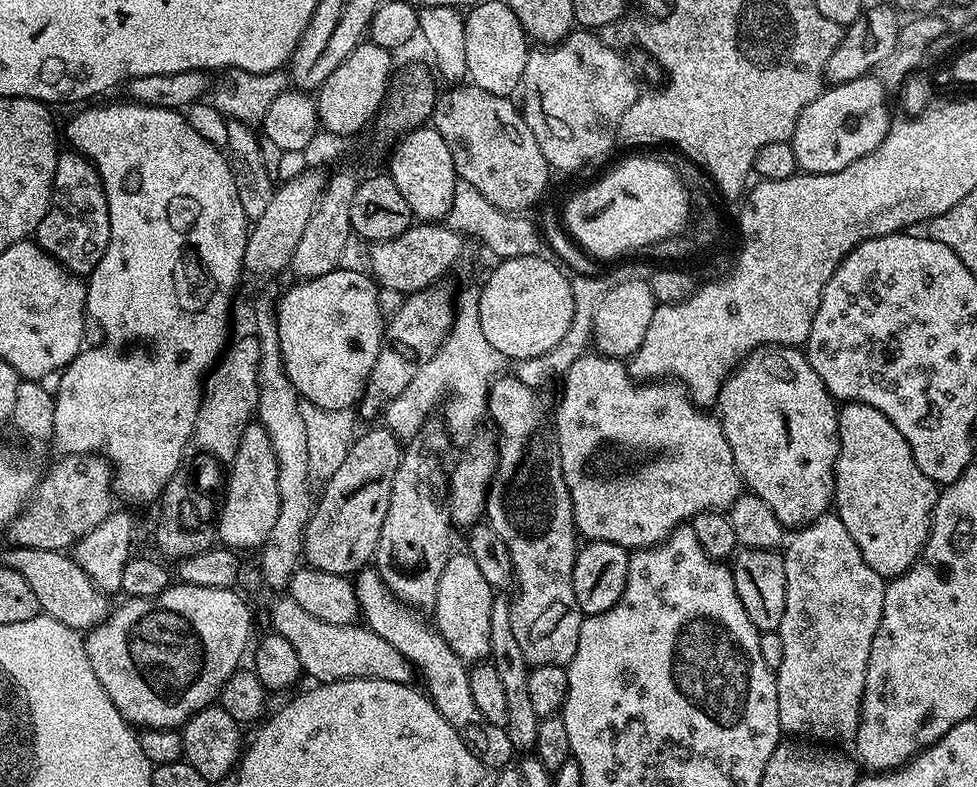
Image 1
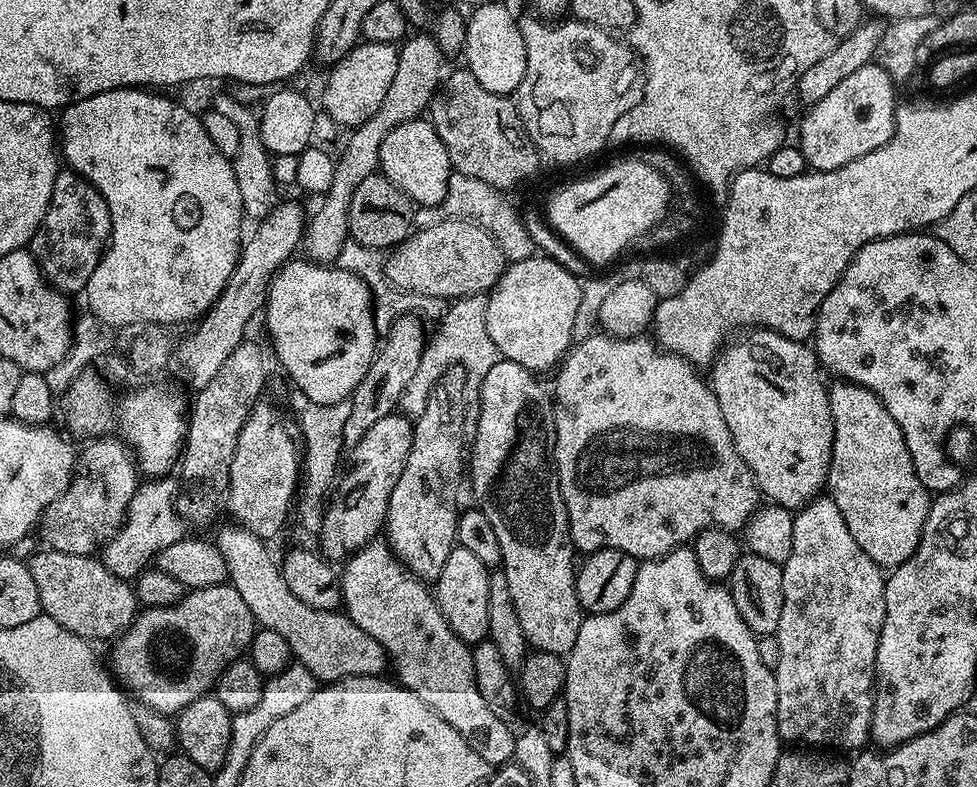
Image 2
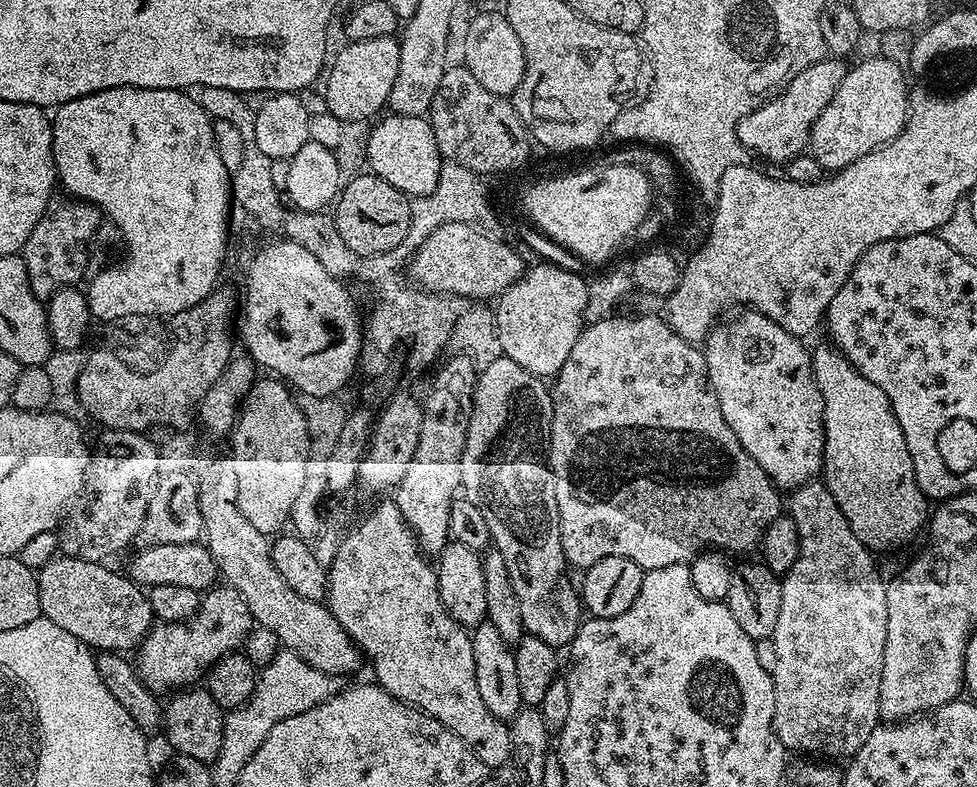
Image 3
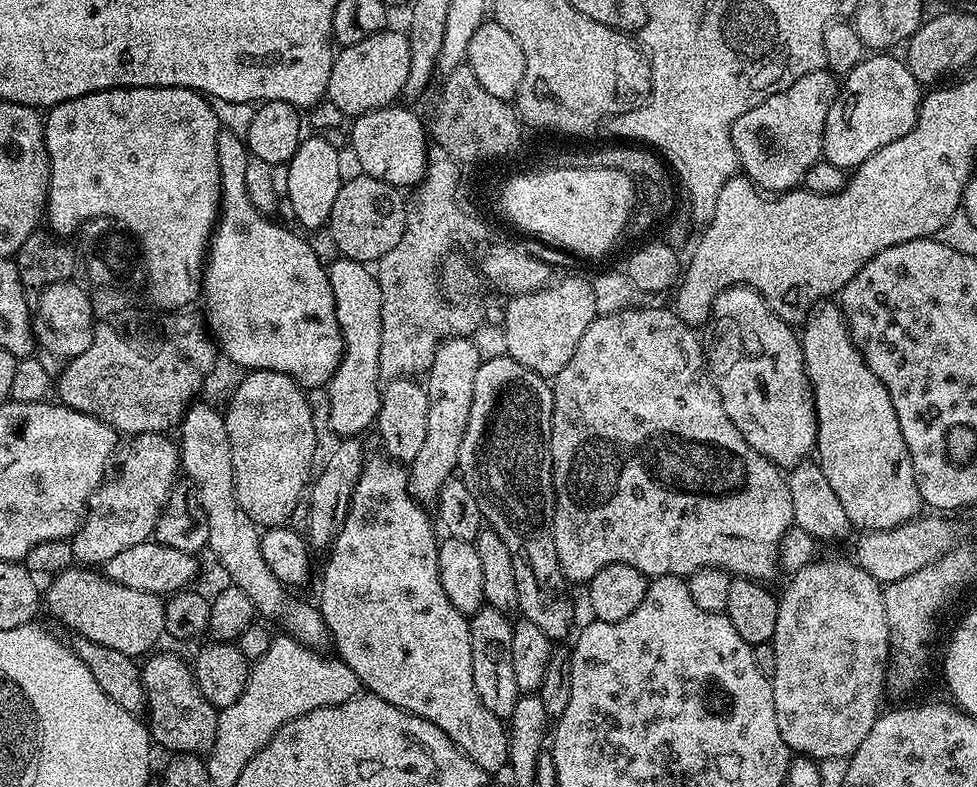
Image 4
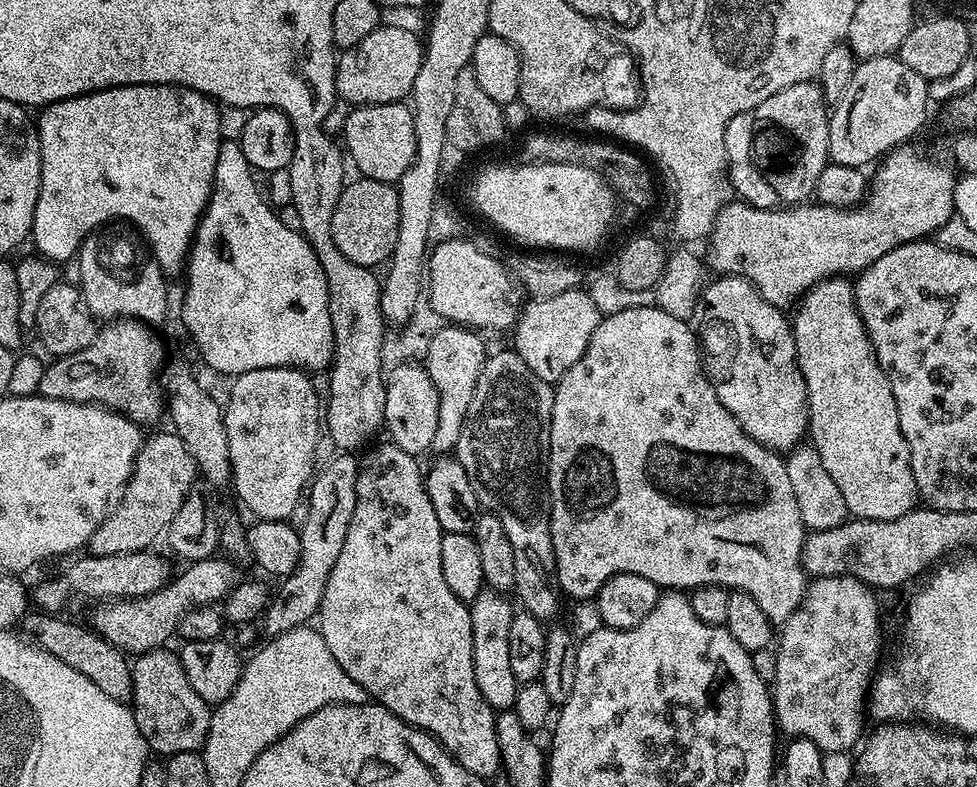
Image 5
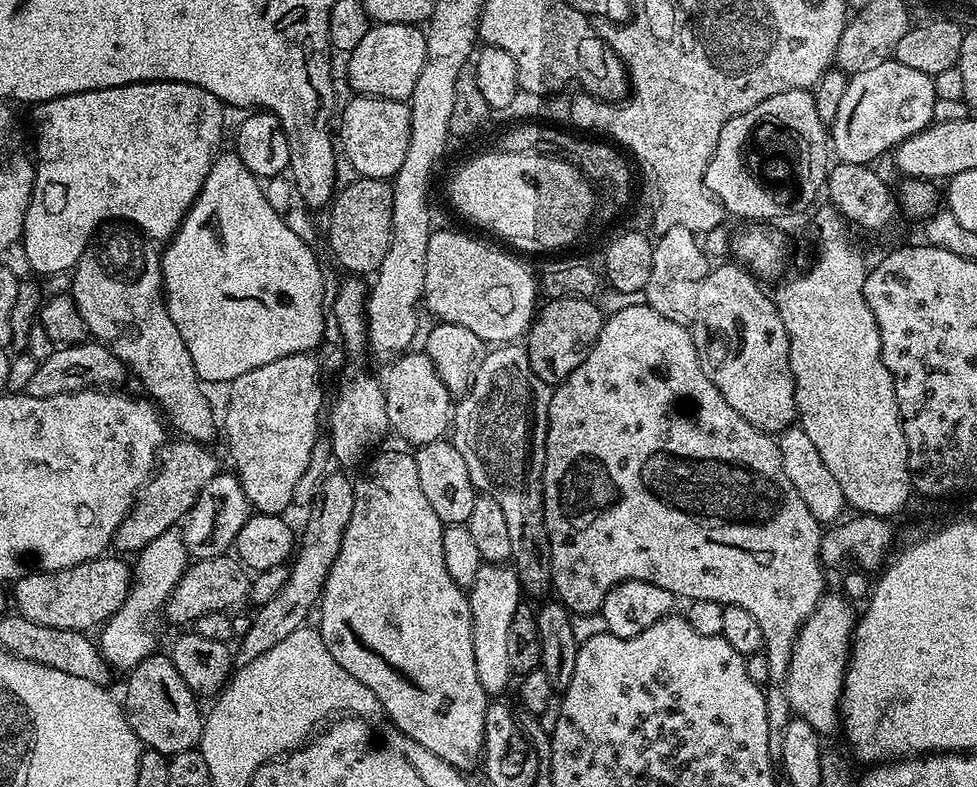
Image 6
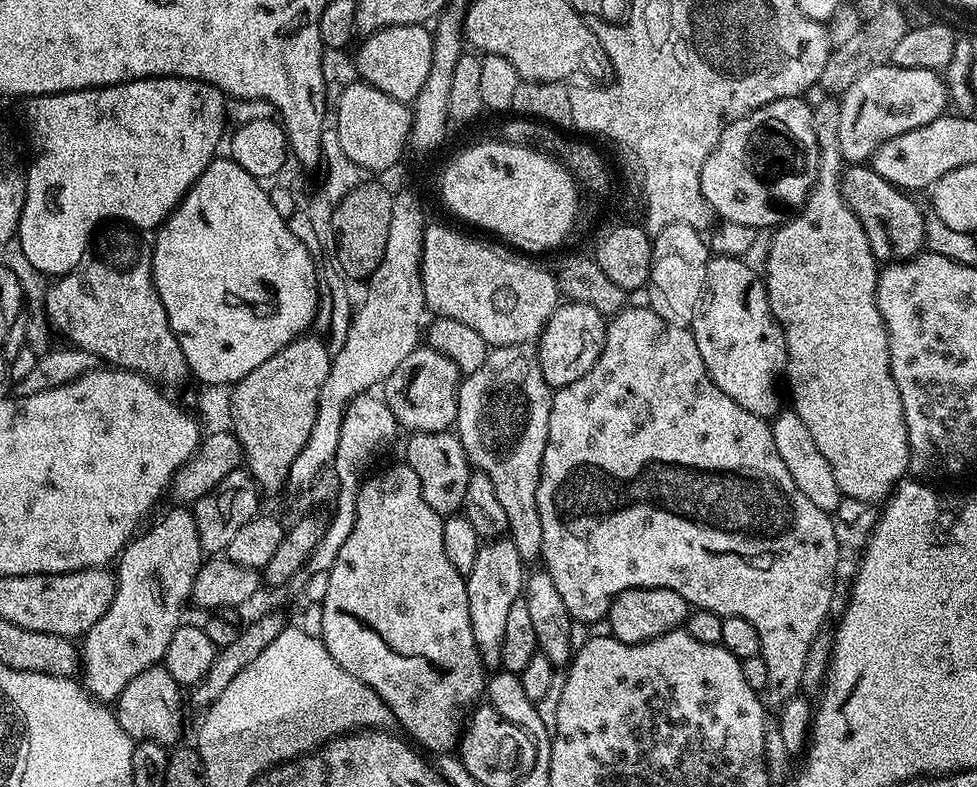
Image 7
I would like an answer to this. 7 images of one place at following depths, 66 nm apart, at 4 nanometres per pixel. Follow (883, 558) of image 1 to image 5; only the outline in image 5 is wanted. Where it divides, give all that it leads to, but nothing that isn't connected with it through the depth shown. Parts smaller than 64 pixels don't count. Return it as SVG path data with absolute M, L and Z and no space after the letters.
M844 278L823 280L803 296L795 312L796 317L790 320L790 338L796 344L796 366L804 379L807 435L812 447L818 450L818 458L822 458L822 466L826 466L830 478L834 478L838 490L842 490L849 517L858 520L902 518L902 514L911 512L918 504L910 450L898 422L894 390L876 361L872 343L856 309L855 287Z

